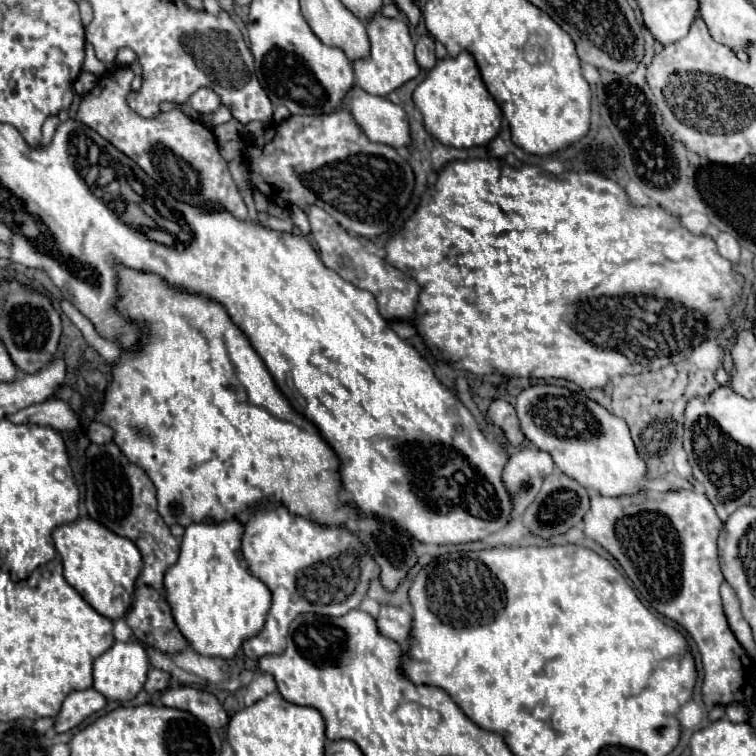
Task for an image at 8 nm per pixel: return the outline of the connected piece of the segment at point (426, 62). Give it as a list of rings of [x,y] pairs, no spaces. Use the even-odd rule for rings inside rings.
[[[421,36],[415,44],[415,56],[417,56],[417,64],[423,70],[431,70],[437,64],[435,58],[435,42],[431,36]]]

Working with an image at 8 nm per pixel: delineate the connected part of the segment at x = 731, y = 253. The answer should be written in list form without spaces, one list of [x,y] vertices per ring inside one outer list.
[[[721,232],[721,234],[715,238],[715,244],[717,244],[717,248],[719,248],[719,254],[721,254],[723,258],[727,258],[733,266],[737,266],[737,262],[739,262],[739,242],[737,242],[731,234]]]

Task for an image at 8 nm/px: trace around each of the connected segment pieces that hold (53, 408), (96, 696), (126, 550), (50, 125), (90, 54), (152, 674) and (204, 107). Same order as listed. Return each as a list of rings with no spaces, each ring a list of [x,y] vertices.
[[[45,400],[41,404],[31,404],[5,418],[9,418],[9,422],[13,422],[13,424],[51,426],[53,430],[75,430],[77,428],[75,414],[61,400]]]
[[[93,688],[71,692],[65,698],[59,714],[55,716],[53,730],[55,732],[67,732],[67,730],[79,726],[87,716],[91,716],[97,710],[101,710],[105,706],[105,702],[107,700]]]
[[[79,518],[73,524],[57,526],[53,530],[53,542],[63,562],[65,580],[105,618],[125,618],[133,606],[135,582],[143,568],[141,552],[137,546],[91,518]]]
[[[51,116],[51,118],[45,120],[45,124],[43,124],[43,140],[41,140],[43,144],[41,146],[49,146],[49,142],[53,140],[53,134],[57,130],[57,124],[59,124],[57,116]]]
[[[89,42],[85,44],[85,62],[83,62],[83,70],[85,70],[85,72],[91,72],[91,74],[95,74],[95,76],[101,76],[101,74],[105,74],[105,72],[109,70],[109,64],[97,60],[97,56],[95,56],[95,52],[93,52],[93,46],[91,46]]]
[[[151,668],[147,672],[147,680],[145,680],[145,692],[147,694],[155,694],[167,686],[169,686],[169,674],[167,672],[157,670],[157,668]]]
[[[199,88],[199,90],[189,98],[189,104],[191,104],[199,114],[209,114],[209,112],[213,112],[213,110],[219,108],[221,98],[219,98],[219,94],[215,94],[211,88]]]

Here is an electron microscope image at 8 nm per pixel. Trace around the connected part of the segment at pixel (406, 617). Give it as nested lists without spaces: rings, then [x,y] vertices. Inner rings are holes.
[[[381,606],[381,612],[377,616],[379,632],[399,644],[409,644],[411,630],[413,630],[413,616],[411,612],[395,606]]]

